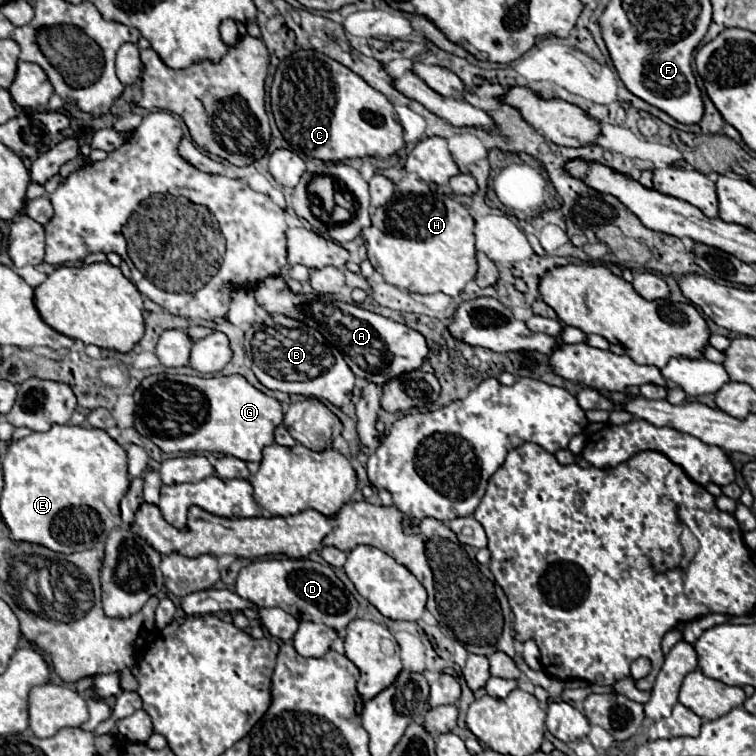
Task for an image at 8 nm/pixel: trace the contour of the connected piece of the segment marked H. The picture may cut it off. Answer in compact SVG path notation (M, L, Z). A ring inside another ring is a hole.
M395 192L387 204L375 208L371 216L371 226L363 230L363 238L367 242L367 258L377 272L385 276L385 280L399 290L419 292L419 294L449 294L459 296L469 280L477 274L475 260L475 236L473 236L473 218L469 210L459 204L453 196L441 194L403 194Z

